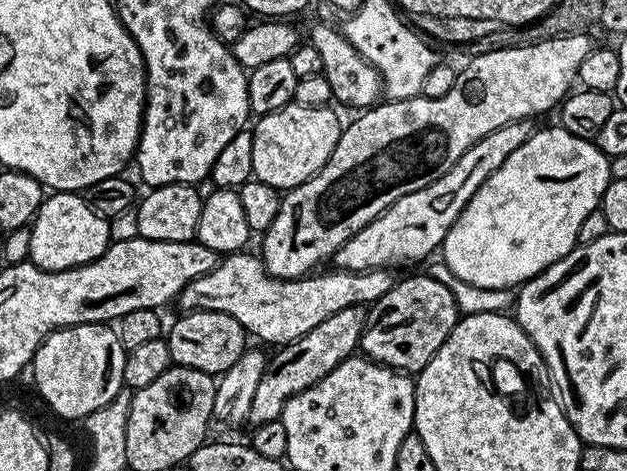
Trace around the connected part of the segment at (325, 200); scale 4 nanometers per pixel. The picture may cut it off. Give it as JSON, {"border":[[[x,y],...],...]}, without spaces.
{"border":[[[575,33],[565,37],[555,37],[545,41],[535,41],[532,45],[516,45],[513,49],[495,49],[486,55],[471,58],[468,66],[456,74],[456,82],[441,98],[423,95],[404,98],[401,101],[385,100],[371,108],[365,108],[352,122],[343,126],[338,147],[334,155],[306,183],[287,190],[281,196],[278,215],[274,223],[262,234],[264,253],[262,260],[271,277],[292,281],[295,277],[307,277],[317,268],[319,261],[335,258],[336,252],[362,227],[366,227],[378,215],[382,215],[402,195],[418,191],[434,183],[474,143],[478,143],[490,131],[509,125],[515,121],[536,119],[539,113],[548,113],[573,92],[577,84],[576,72],[594,48],[588,33]]]}

